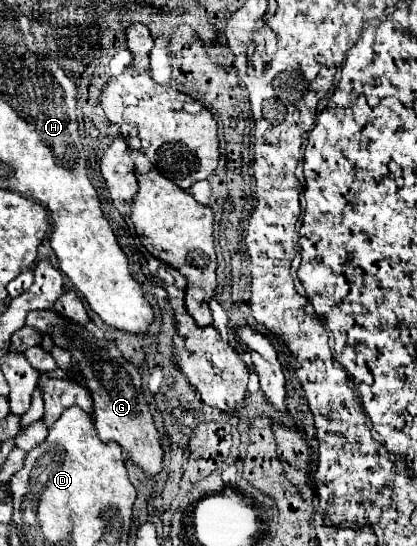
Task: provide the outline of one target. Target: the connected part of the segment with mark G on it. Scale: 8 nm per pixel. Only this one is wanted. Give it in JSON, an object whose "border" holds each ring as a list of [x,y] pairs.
{"border":[[[54,309],[30,311],[26,317],[26,325],[34,327],[42,335],[48,335],[56,347],[68,349],[72,359],[78,361],[78,369],[84,377],[84,385],[92,395],[94,423],[98,437],[102,441],[116,441],[118,445],[122,445],[128,457],[132,457],[132,461],[140,465],[148,477],[158,475],[162,471],[164,451],[160,447],[160,435],[154,427],[150,407],[144,399],[142,377],[138,369],[128,359],[124,359],[116,343],[110,339],[96,339],[84,325],[78,325],[58,315]]]}

